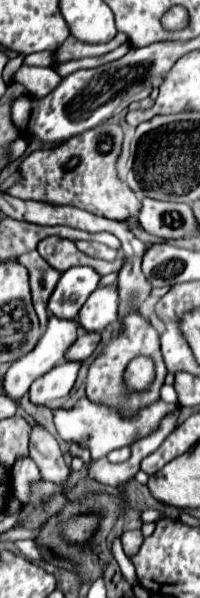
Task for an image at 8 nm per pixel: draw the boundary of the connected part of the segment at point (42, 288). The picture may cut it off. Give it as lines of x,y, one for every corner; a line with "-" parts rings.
29,251
19,257
19,261
29,269
29,281
31,281
31,295
33,295
33,307
37,311
41,327
47,325
47,301
51,297
51,291
55,289
61,273
53,269
39,251

